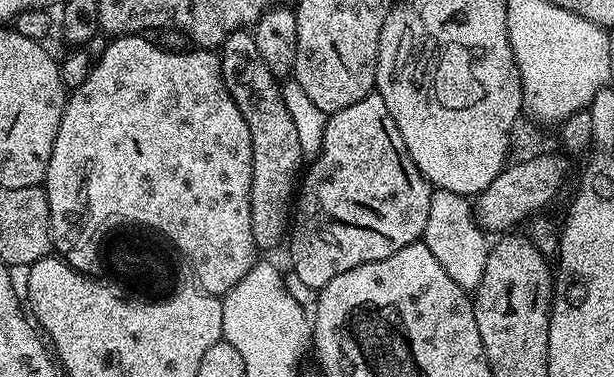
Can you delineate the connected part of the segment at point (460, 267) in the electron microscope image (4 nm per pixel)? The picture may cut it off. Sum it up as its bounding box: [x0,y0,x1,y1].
[422,189,492,291]

